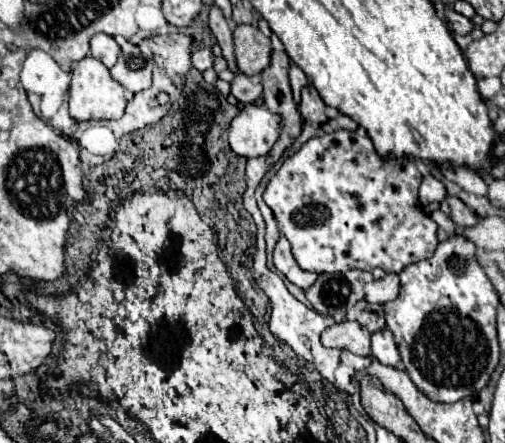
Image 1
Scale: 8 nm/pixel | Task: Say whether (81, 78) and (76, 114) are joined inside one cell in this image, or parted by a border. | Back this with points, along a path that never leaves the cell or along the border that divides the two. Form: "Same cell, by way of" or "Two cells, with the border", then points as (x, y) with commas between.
Same cell, by way of (86, 90)

